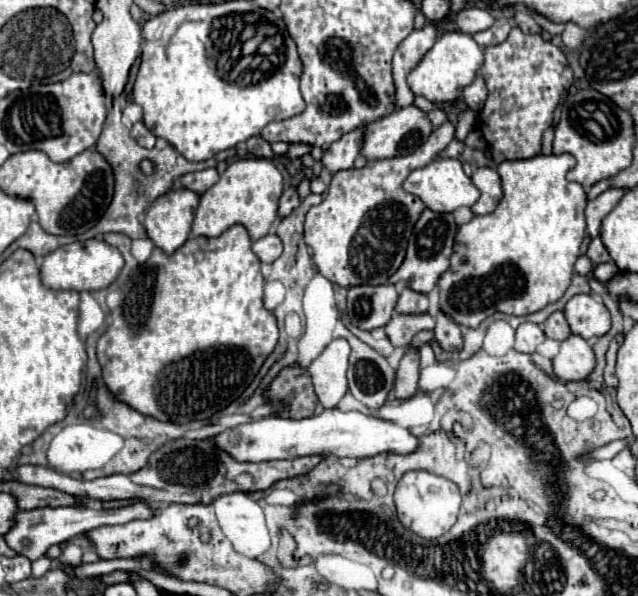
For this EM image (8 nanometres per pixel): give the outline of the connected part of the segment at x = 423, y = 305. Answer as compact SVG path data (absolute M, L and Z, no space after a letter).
M405 287L397 301L397 313L427 313L429 311L429 299L425 293L415 293L413 289Z

